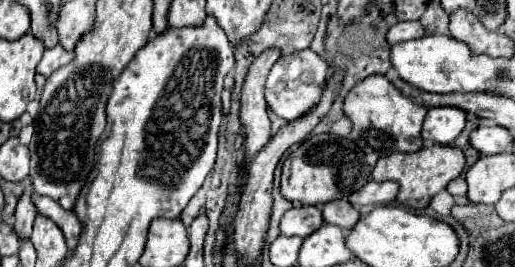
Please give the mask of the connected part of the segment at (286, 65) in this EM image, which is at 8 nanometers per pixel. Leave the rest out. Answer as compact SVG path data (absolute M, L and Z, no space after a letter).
M302 49L298 53L282 55L268 73L264 85L264 99L278 117L292 121L298 115L304 115L318 105L326 79L328 79L328 63L320 59L312 49Z

